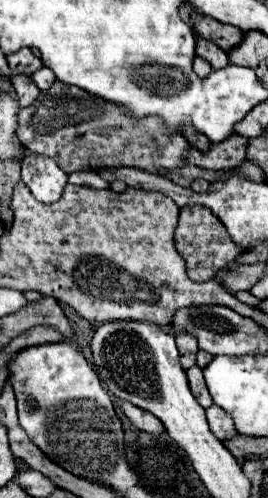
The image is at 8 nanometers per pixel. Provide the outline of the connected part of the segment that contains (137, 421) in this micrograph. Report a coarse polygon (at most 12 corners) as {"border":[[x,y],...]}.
{"border":[[121,402],[125,416],[143,432],[163,434],[161,420]]}

